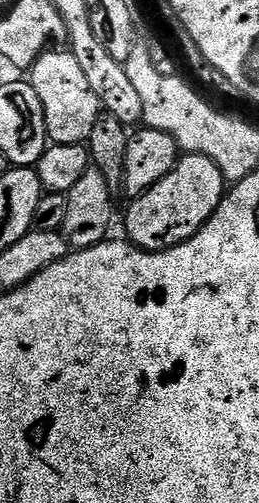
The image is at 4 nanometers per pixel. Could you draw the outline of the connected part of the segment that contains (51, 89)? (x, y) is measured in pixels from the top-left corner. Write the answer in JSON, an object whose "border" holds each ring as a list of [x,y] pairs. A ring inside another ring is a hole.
{"border":[[[51,48],[41,54],[28,71],[28,81],[44,104],[46,137],[53,144],[86,144],[100,113],[96,92],[88,84],[76,56],[66,48]]]}

